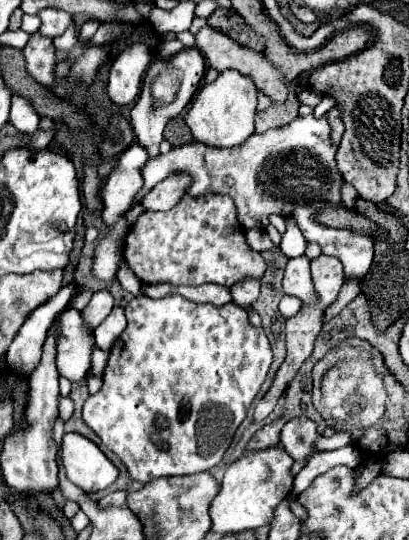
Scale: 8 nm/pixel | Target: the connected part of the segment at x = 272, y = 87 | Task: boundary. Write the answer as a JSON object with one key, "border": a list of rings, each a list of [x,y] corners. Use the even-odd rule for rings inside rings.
{"border":[[[208,25],[204,29],[200,29],[200,33],[196,35],[196,47],[198,47],[198,51],[202,51],[202,55],[204,55],[204,59],[206,59],[206,63],[208,63],[210,69],[216,69],[216,71],[236,69],[242,75],[248,75],[256,83],[256,87],[262,89],[272,101],[278,101],[280,103],[280,101],[286,99],[288,93],[286,93],[286,85],[282,81],[282,75],[268,63],[268,59],[264,59],[262,53],[256,53],[252,49],[246,49],[246,47],[238,45],[236,41],[232,41],[230,37],[214,31]]]}

